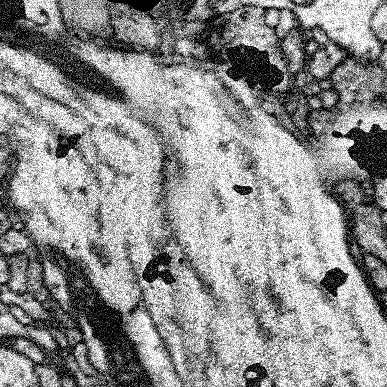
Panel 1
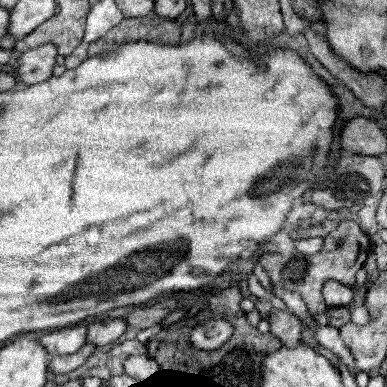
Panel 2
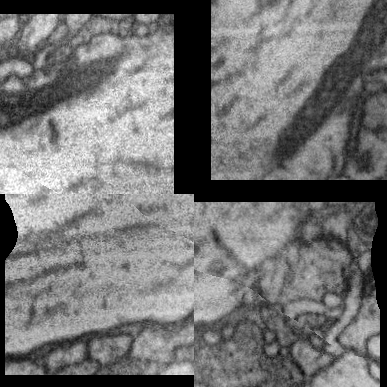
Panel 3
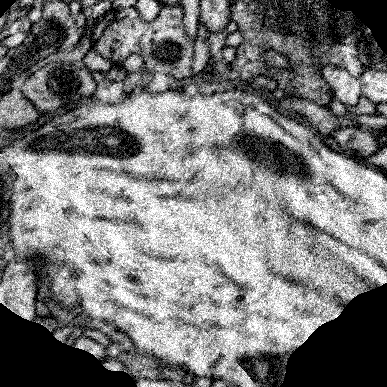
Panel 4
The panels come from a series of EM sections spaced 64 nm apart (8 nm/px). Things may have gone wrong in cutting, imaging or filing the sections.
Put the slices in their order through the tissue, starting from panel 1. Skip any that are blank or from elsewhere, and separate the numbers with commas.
1, 3, 4, 2

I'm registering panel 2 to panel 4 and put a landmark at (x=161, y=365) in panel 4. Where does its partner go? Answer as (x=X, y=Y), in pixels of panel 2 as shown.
(x=115, y=39)

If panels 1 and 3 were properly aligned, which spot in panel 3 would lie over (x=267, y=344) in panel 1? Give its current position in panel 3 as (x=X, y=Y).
(x=50, y=244)

